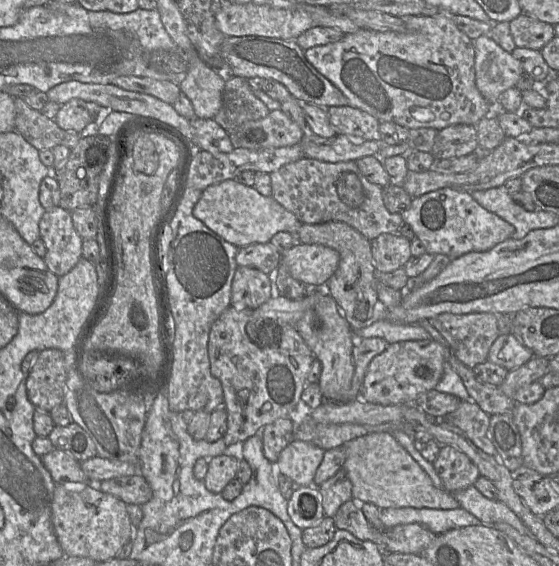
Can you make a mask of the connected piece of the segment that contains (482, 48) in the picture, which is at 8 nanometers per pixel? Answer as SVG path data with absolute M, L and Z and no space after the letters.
M490 35L474 39L473 45L476 86L489 103L497 106L501 94L516 86L524 73L521 63L500 47Z

